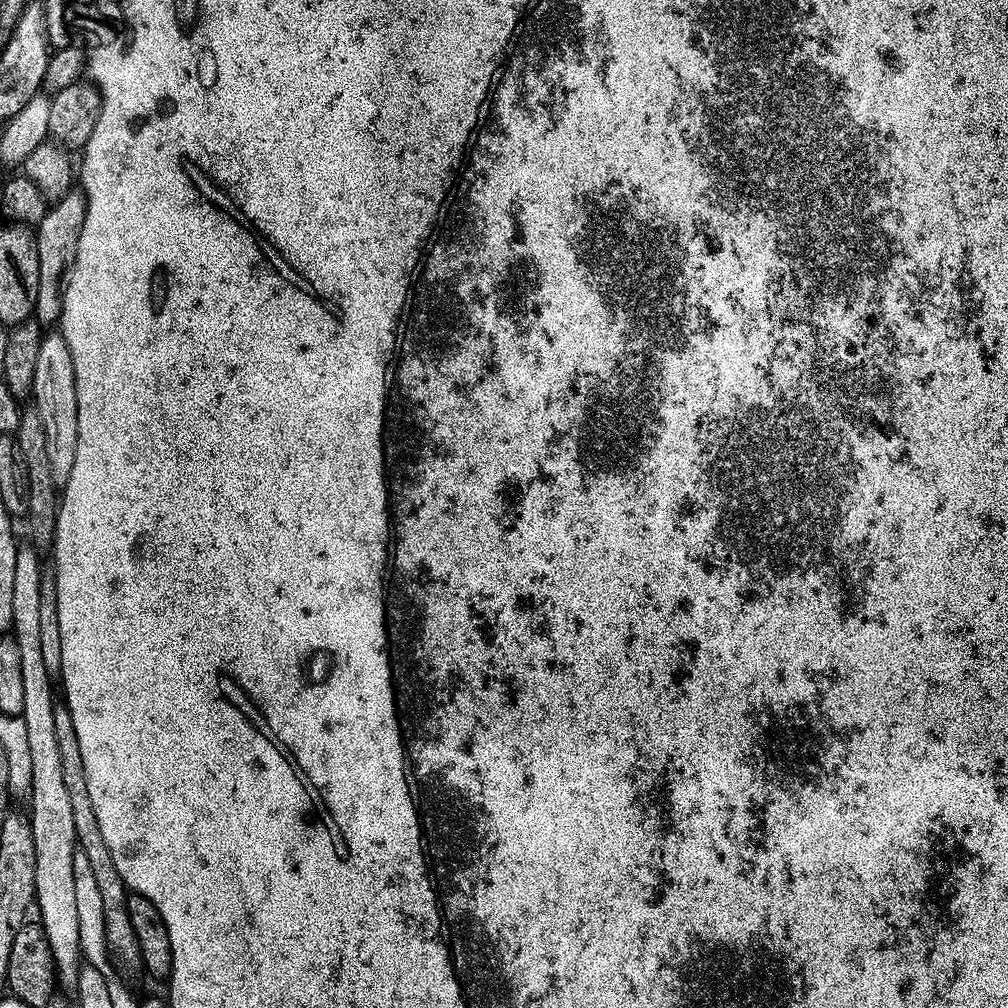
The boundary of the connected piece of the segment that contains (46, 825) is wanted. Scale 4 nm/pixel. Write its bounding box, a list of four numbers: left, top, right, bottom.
[10,546,82,993]

